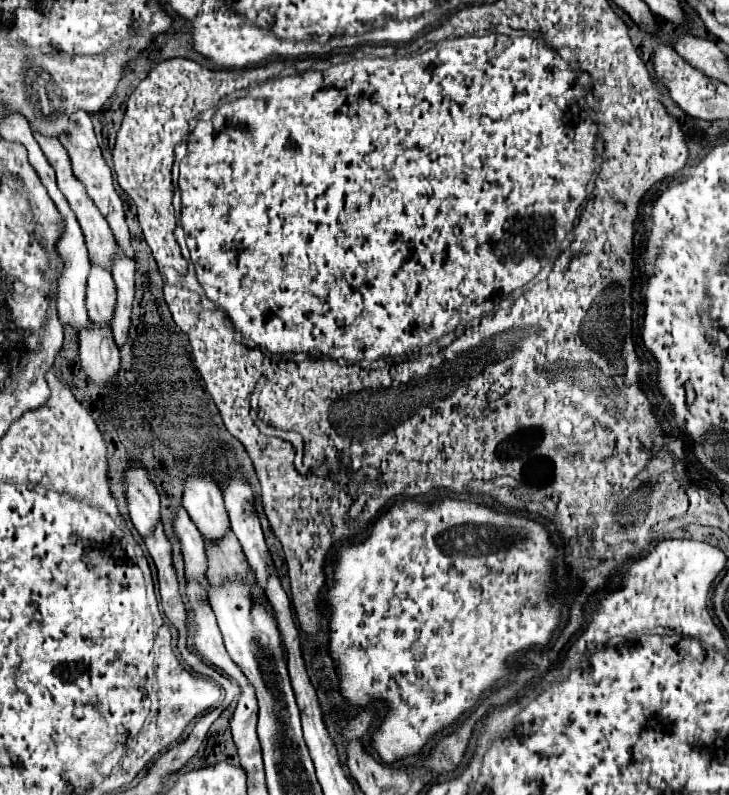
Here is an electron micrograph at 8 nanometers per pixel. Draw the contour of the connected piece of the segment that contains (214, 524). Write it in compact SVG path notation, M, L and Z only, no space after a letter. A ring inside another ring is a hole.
M189 474L183 478L183 506L203 538L217 540L229 530L223 496L211 476Z

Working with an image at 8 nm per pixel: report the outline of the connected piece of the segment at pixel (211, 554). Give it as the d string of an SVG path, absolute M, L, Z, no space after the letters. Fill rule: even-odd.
M229 530L221 540L217 542L205 542L205 554L207 554L207 580L211 584L223 582L227 578L243 578L245 576L245 560L241 552L241 544L237 542L237 536Z

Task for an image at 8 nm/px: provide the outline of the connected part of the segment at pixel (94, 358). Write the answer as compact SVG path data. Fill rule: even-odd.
M93 326L89 330L81 330L81 366L89 374L89 378L99 384L111 384L111 378L119 370L119 348L113 342L111 326Z

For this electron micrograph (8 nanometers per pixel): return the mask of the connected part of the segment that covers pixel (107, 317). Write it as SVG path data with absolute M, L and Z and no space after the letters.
M91 264L85 304L93 322L111 322L115 308L115 282L107 270L101 270L101 266Z

